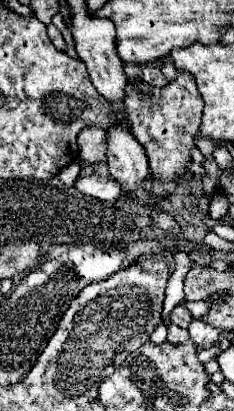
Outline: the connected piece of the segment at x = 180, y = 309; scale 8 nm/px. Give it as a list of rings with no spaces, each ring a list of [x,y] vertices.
[[[178,304],[178,306],[172,310],[170,320],[172,320],[172,324],[176,324],[176,326],[180,326],[180,328],[188,328],[188,324],[190,324],[194,318],[192,318],[192,314],[190,314],[182,304]]]

